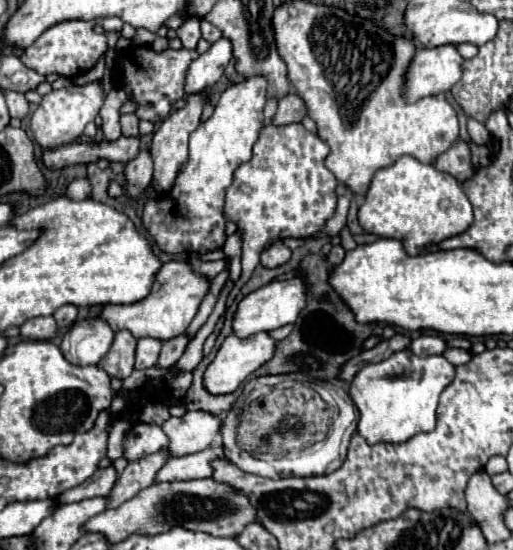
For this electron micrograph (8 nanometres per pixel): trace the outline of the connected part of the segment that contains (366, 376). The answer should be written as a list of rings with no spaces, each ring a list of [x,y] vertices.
[[[407,349],[393,353],[381,363],[365,365],[355,375],[349,389],[349,395],[361,415],[357,431],[367,439],[367,443],[403,443],[417,433],[435,429],[439,395],[453,377],[455,365],[451,365],[443,355],[417,357]]]

